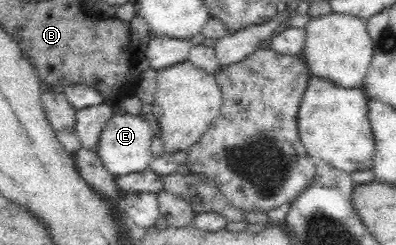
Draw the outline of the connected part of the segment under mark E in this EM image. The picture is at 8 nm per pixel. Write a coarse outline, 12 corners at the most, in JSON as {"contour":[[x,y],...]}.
{"contour":[[116,113],[95,151],[111,175],[154,161],[152,117]]}

